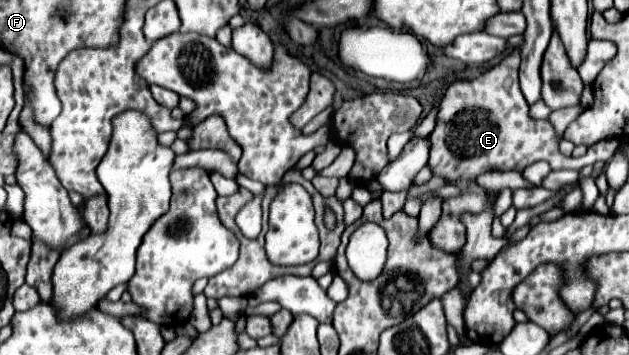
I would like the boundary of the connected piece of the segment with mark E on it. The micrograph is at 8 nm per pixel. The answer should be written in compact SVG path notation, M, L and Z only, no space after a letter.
M512 52L498 66L488 70L484 76L470 82L454 82L438 108L436 126L430 140L428 168L432 176L444 178L448 184L460 188L460 194L442 202L442 214L432 226L428 238L434 248L444 248L444 252L458 252L466 244L466 226L462 224L462 214L480 214L498 196L498 190L488 190L476 182L480 174L518 170L538 160L546 160L552 170L580 170L596 162L606 162L608 158L566 158L558 152L558 140L554 128L548 120L532 120L528 116L528 104L518 86L518 66L520 54Z

